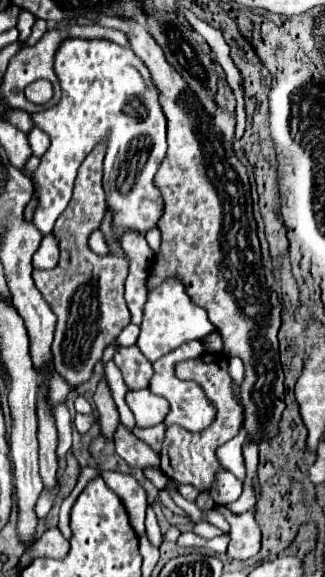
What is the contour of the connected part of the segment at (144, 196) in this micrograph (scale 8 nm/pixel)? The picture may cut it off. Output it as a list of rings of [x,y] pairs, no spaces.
[[[67,39],[57,51],[55,73],[62,91],[61,101],[47,109],[47,113],[33,115],[35,125],[51,137],[51,147],[33,173],[35,191],[39,195],[39,207],[33,219],[35,227],[43,235],[53,231],[55,219],[71,200],[83,159],[105,139],[105,193],[107,205],[113,211],[117,239],[121,239],[125,227],[141,233],[153,229],[163,213],[163,197],[153,179],[167,153],[167,121],[145,63],[129,47],[117,47],[117,43],[105,39]]]

